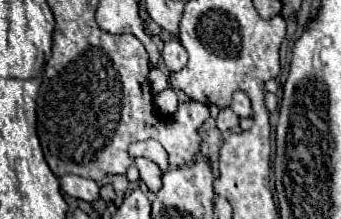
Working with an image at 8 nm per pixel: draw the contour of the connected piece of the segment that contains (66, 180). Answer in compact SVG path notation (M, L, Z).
M65 175L59 179L61 189L75 197L75 199L83 199L87 203L93 203L99 199L99 185L93 179L85 179L85 177L77 177L77 175Z

